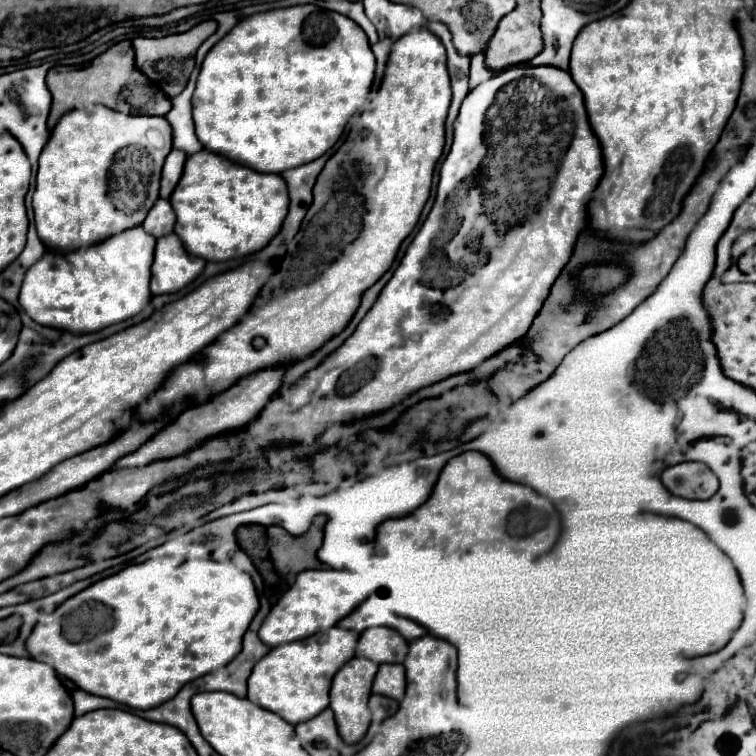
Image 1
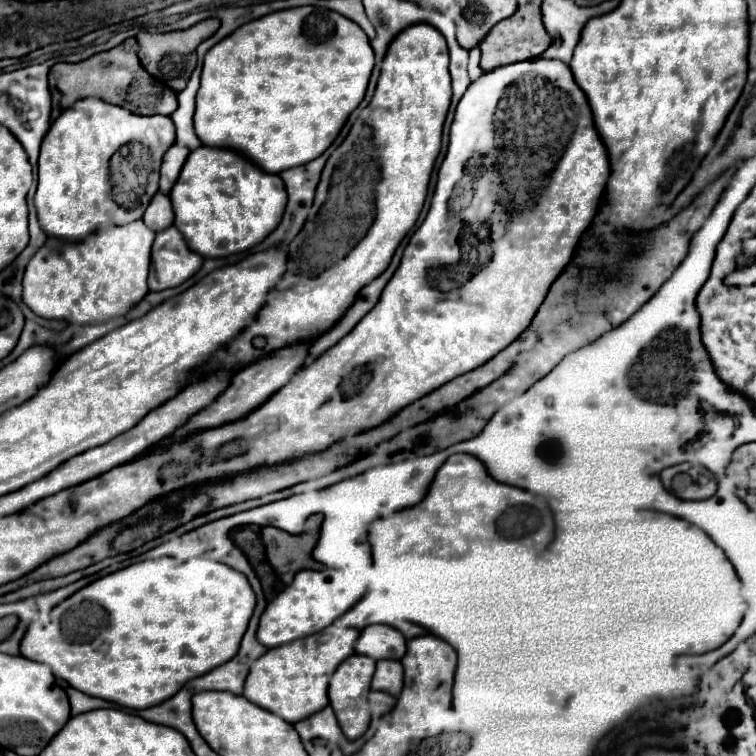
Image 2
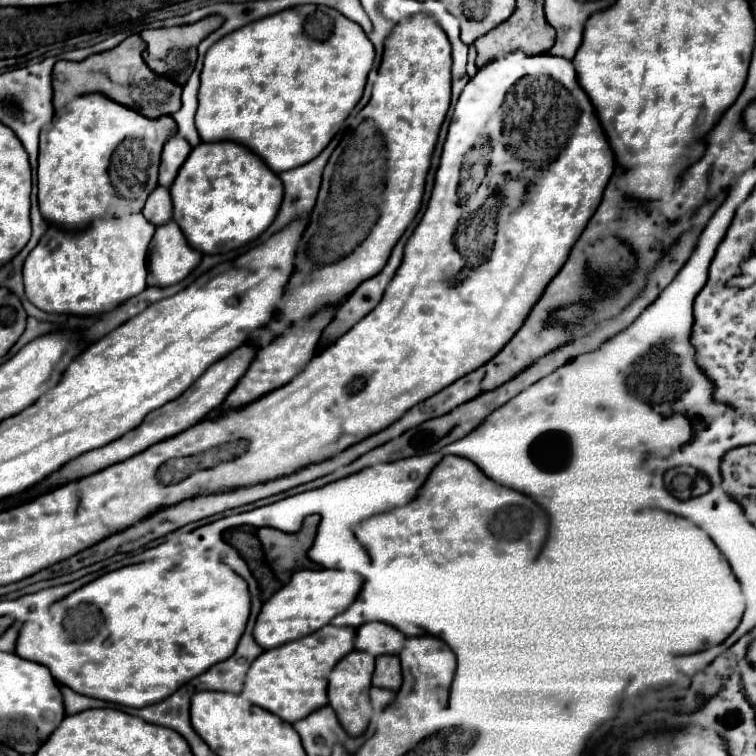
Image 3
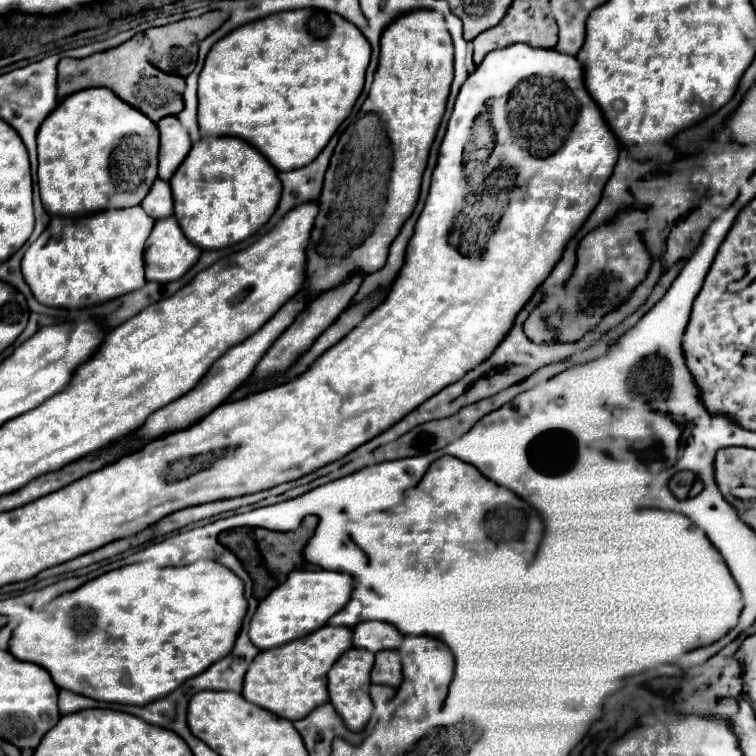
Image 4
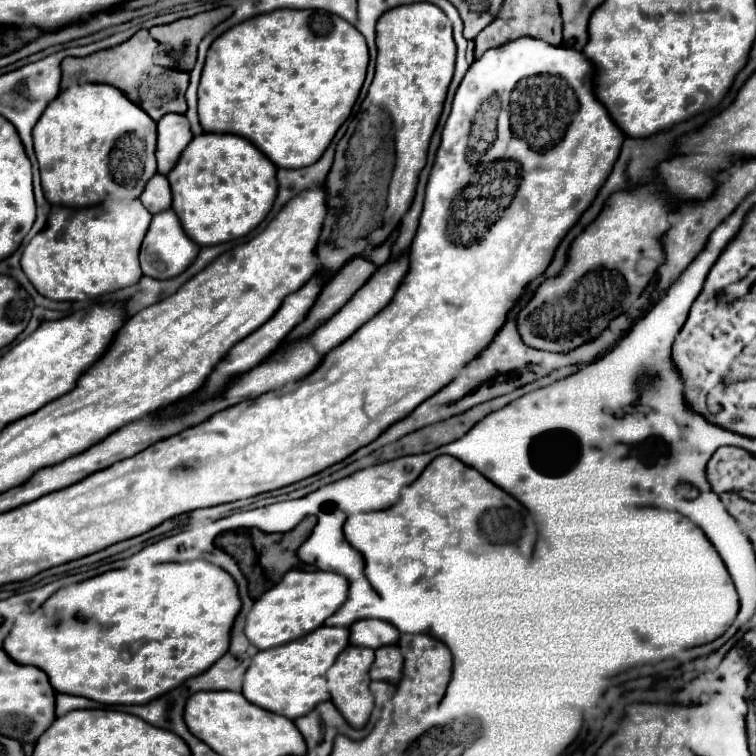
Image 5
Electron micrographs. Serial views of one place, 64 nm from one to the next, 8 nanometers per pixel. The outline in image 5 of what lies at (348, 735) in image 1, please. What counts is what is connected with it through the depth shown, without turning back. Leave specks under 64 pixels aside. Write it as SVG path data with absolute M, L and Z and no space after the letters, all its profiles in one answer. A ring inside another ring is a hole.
M348 646L344 652L340 652L334 666L328 670L328 686L330 686L332 702L344 714L346 722L352 728L362 728L368 722L370 712L374 708L374 696L368 688L370 686L368 670L372 662L374 662L374 650L368 650L364 646Z

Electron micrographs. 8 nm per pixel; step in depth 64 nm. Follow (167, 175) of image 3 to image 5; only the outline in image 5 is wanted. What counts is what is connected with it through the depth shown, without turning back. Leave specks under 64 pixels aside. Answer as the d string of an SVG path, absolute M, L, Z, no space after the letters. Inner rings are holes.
M166 114L164 118L158 120L156 160L158 160L158 170L162 174L168 174L172 170L172 166L180 158L180 152L188 146L190 140L192 132L184 114Z

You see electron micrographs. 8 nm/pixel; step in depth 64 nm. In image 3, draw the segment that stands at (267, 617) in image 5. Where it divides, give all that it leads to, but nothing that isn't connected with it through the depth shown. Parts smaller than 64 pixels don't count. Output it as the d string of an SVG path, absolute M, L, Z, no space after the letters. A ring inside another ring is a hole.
M298 570L290 582L274 592L260 608L254 626L254 640L260 648L278 648L286 642L308 636L326 626L334 616L342 614L358 596L362 578L342 570Z

